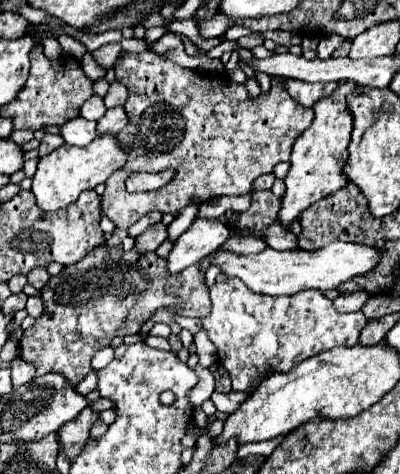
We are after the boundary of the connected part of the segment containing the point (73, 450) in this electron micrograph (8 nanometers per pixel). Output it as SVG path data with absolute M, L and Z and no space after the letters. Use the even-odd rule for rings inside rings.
M89 404L87 408L81 410L81 414L73 420L67 422L65 426L61 426L59 430L59 438L65 444L65 454L69 458L77 456L89 442L89 430L91 426L99 420L99 412L93 410L93 404Z

